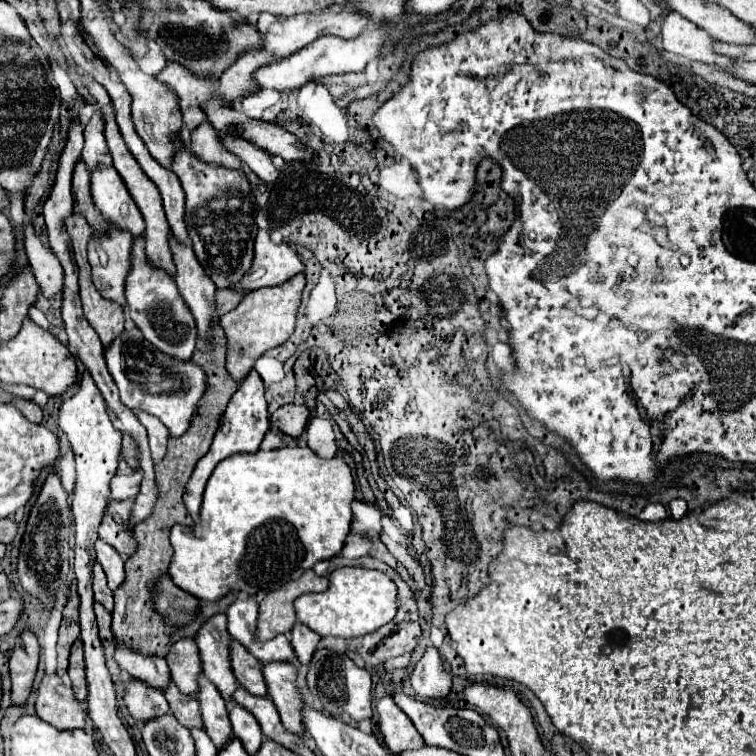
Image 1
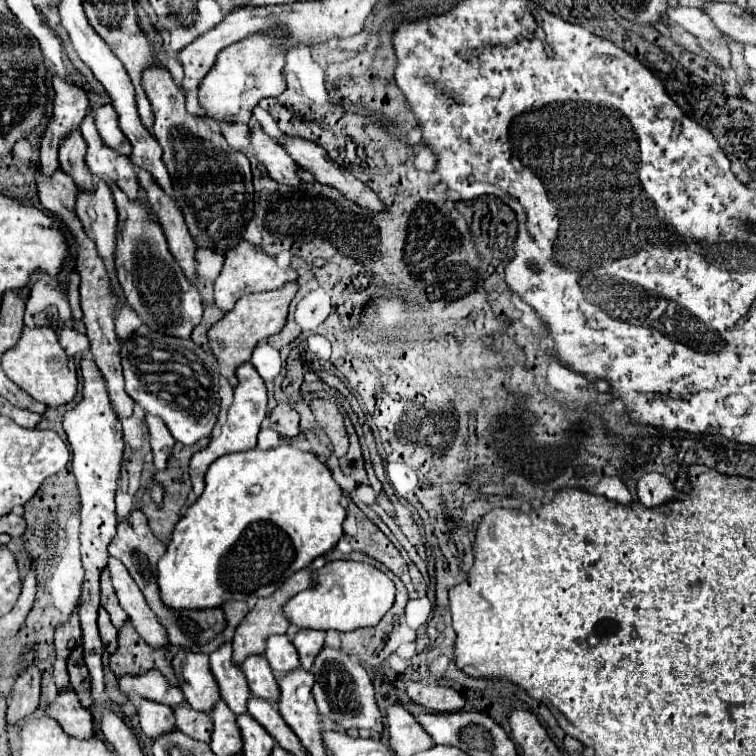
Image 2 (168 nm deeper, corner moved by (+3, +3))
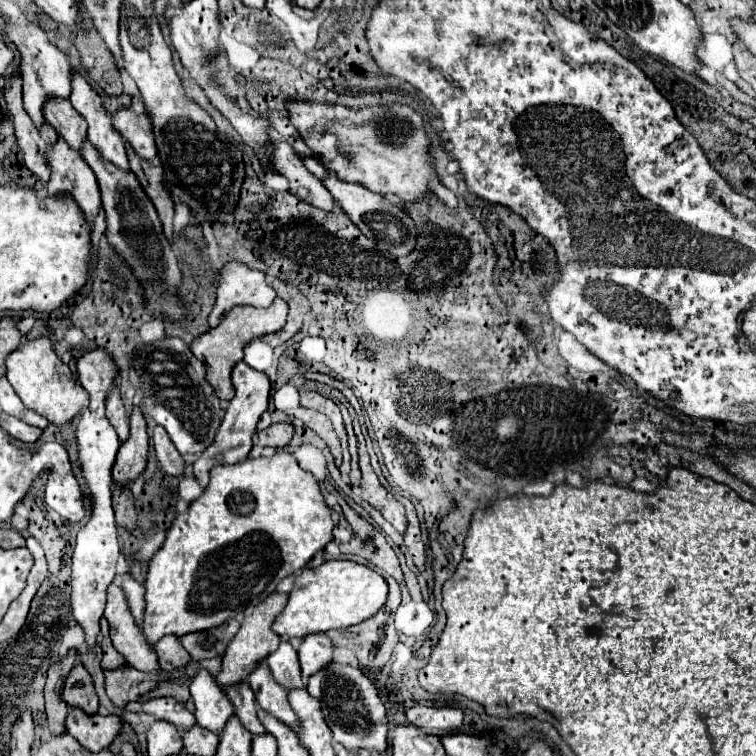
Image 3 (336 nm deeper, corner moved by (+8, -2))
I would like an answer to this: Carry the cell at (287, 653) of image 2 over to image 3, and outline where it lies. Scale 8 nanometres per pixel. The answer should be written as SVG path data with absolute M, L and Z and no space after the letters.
M281 640L279 648L271 652L271 656L267 656L267 666L275 682L283 688L303 688L297 652L287 640Z

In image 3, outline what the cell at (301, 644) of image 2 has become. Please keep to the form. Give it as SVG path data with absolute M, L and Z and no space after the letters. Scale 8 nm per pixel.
M309 634L299 646L299 662L303 678L309 678L313 672L321 670L331 662L331 640L325 634Z

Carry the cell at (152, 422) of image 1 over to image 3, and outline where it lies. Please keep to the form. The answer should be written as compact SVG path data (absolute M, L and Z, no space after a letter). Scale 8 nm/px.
M163 426L153 428L153 446L155 446L159 470L169 476L181 476L185 462L183 462L181 454L177 452L177 448L173 446L173 442L169 440Z

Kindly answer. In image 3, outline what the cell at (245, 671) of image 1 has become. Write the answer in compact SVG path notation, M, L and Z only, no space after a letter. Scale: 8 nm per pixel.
M259 664L259 666L251 672L251 676L249 676L247 682L249 682L251 690L255 692L257 704L259 704L263 710L267 710L269 714L273 714L275 718L279 718L283 724L287 724L287 726L291 726L291 728L295 728L295 726L299 724L295 712L293 712L291 706L289 706L287 690L281 688L281 686L273 680L273 676L271 676L271 672L269 672L267 666Z

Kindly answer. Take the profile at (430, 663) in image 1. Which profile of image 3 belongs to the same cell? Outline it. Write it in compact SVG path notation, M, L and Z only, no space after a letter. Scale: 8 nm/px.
M413 704L405 710L407 720L413 726L431 730L433 734L449 734L457 732L463 724L463 710L455 706L425 706L425 704Z

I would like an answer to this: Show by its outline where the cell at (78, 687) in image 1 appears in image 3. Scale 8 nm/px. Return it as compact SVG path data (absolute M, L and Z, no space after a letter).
M75 664L71 674L67 676L63 700L67 702L67 706L77 706L87 714L97 714L97 694L91 676L83 668L83 664Z

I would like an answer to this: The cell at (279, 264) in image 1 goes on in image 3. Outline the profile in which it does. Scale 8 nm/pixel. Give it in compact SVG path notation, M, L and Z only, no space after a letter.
M227 262L221 268L217 284L217 302L213 306L213 312L209 314L211 328L217 326L225 312L229 312L237 304L251 304L259 308L267 308L277 292L267 282L265 272L253 270L243 262Z

